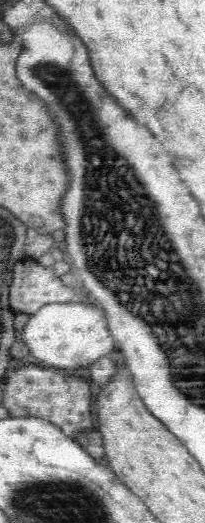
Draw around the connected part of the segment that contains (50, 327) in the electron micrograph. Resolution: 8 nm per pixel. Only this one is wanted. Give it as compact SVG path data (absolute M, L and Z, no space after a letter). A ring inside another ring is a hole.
M91 302L47 303L25 322L23 340L31 354L43 364L59 368L79 368L93 364L115 350L115 342L107 330L101 306L87 306Z

